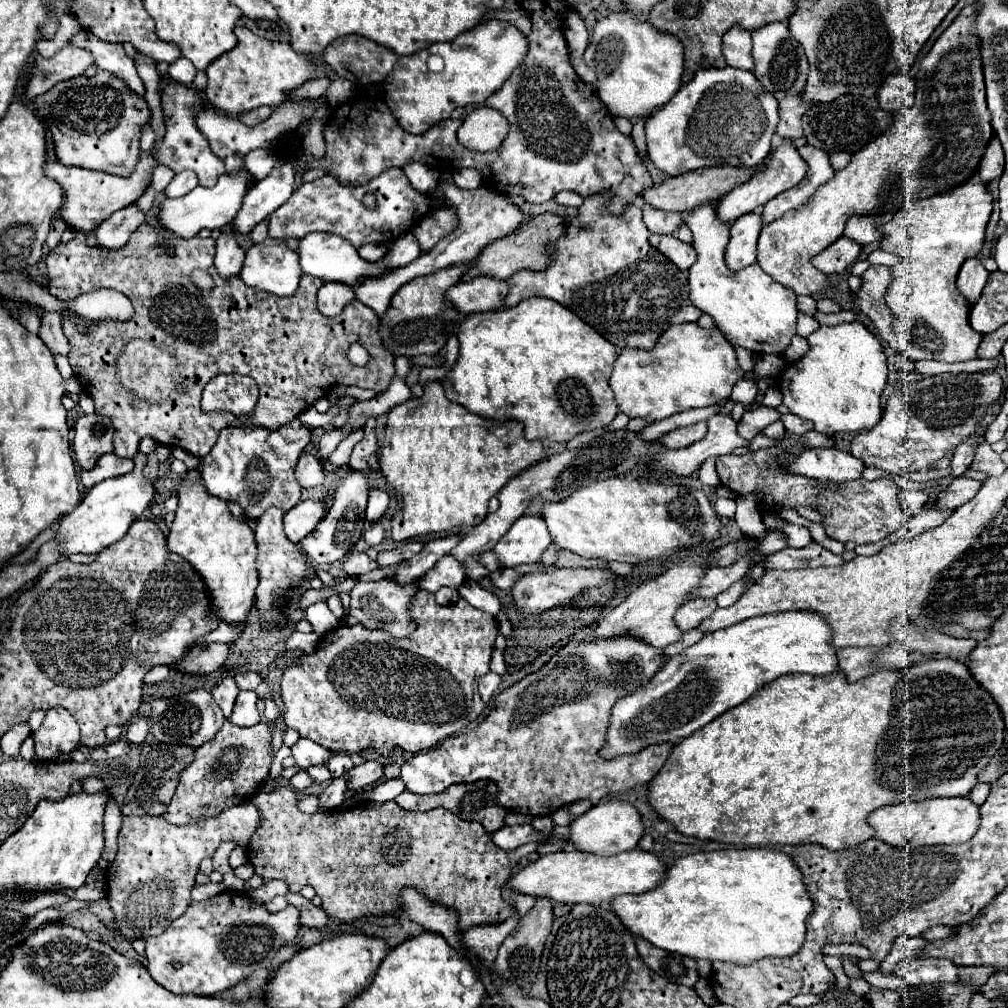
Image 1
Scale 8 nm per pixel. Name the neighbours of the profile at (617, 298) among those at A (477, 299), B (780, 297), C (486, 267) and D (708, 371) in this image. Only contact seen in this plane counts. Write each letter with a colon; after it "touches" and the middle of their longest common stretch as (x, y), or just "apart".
A: touches (506, 293)
B: touches (689, 294)
C: touches (545, 253)
D: touches (658, 337)

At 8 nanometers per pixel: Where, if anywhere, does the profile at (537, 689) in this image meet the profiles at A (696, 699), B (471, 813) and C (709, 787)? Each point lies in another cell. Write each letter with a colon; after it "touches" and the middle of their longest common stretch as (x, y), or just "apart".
A: touches (610, 717)
B: touches (464, 782)
C: touches (663, 764)

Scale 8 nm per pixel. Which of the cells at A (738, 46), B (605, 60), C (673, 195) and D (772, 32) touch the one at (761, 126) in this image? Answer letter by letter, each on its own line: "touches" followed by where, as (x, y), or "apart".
A: touches (739, 68)
B: touches (668, 101)
C: touches (715, 166)
D: touches (763, 86)

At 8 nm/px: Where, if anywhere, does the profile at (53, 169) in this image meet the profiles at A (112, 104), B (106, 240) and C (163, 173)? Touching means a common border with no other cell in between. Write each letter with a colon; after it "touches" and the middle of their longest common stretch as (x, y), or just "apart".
A: touches (100, 169)
B: touches (112, 214)
C: touches (151, 174)

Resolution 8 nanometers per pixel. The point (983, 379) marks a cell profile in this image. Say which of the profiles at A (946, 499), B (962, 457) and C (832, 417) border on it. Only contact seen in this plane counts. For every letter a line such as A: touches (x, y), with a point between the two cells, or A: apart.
A: apart
B: touches (958, 444)
C: touches (876, 423)

